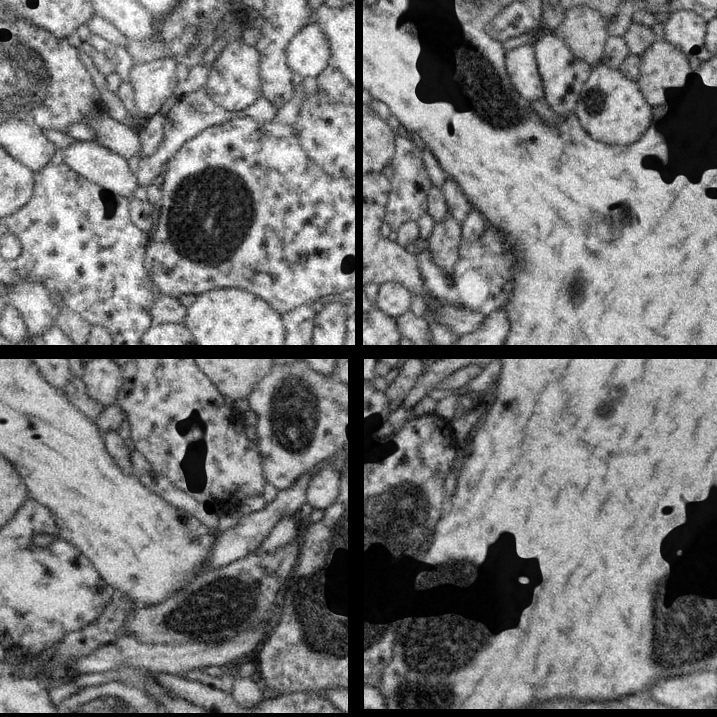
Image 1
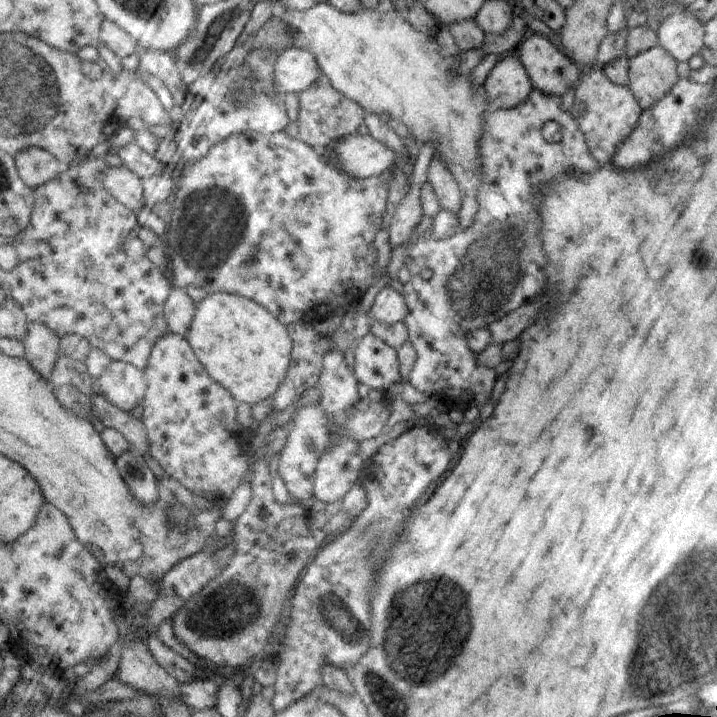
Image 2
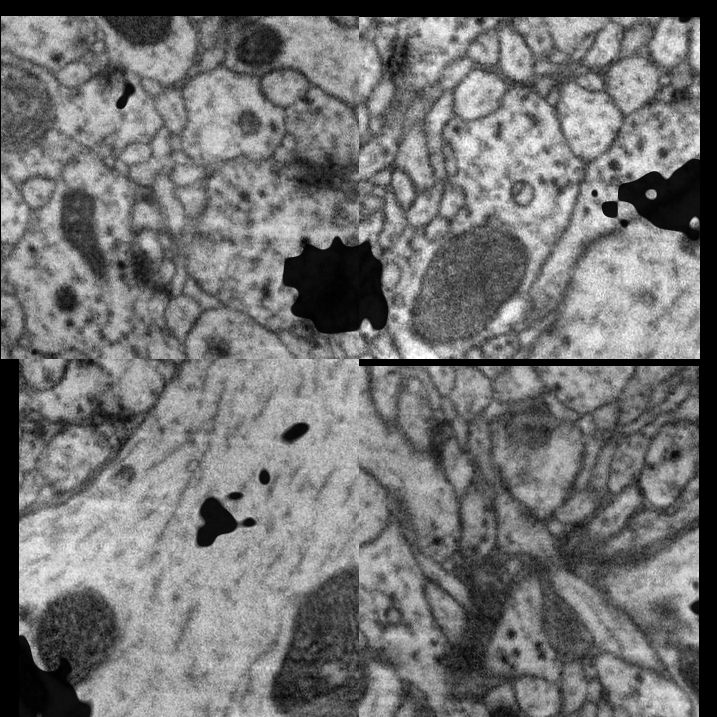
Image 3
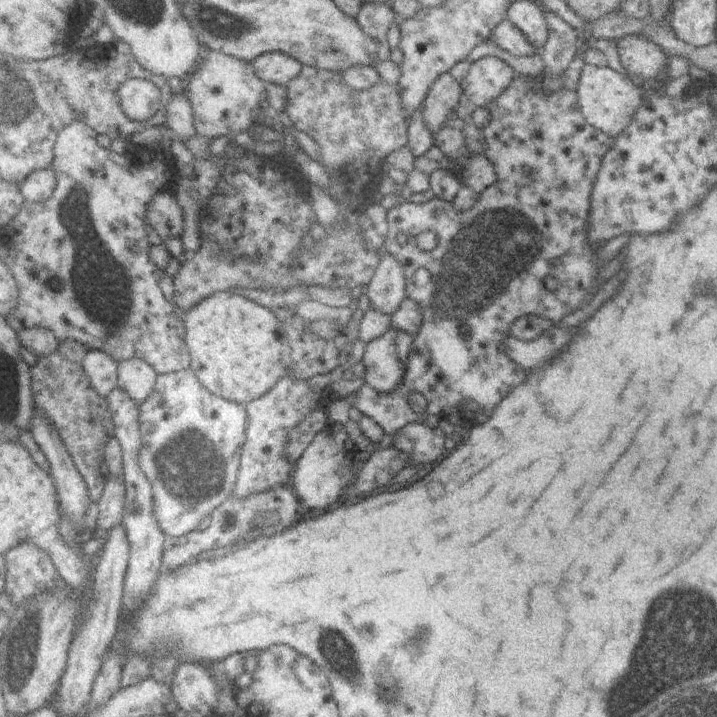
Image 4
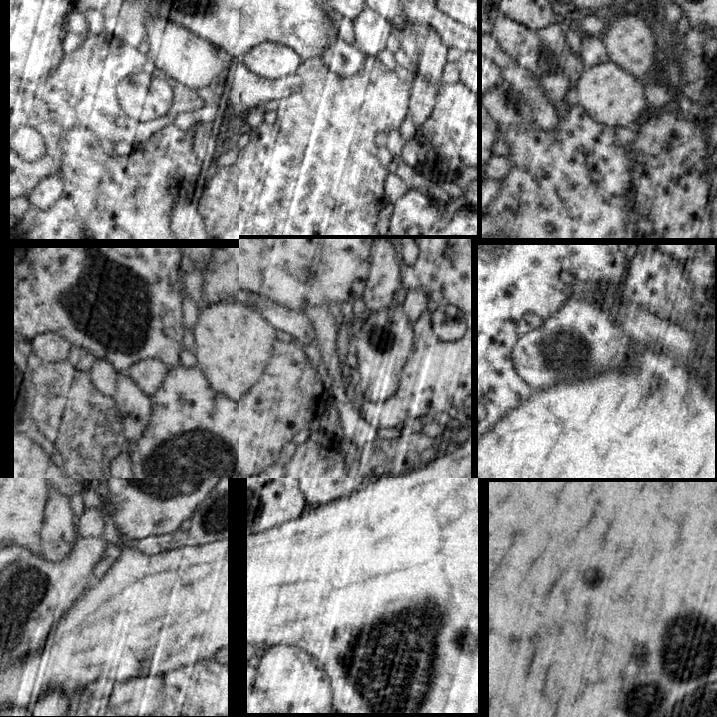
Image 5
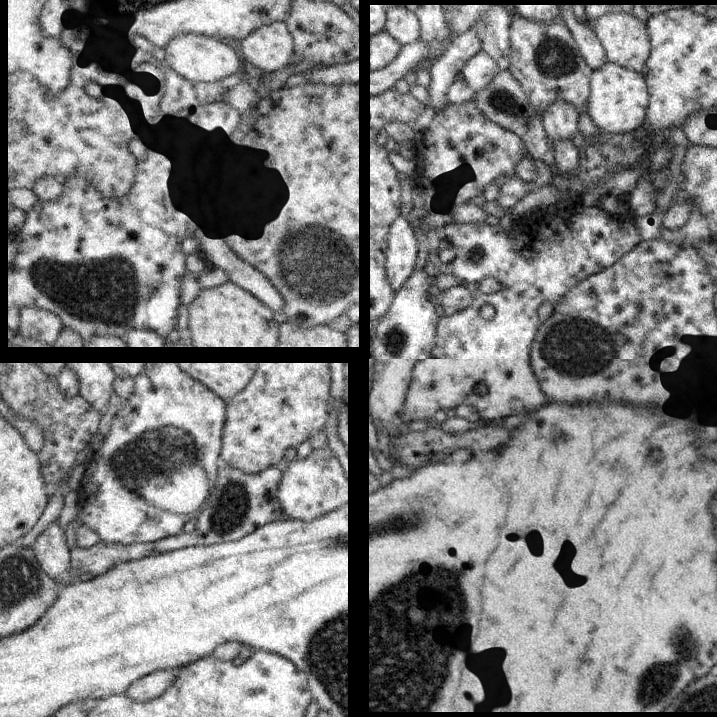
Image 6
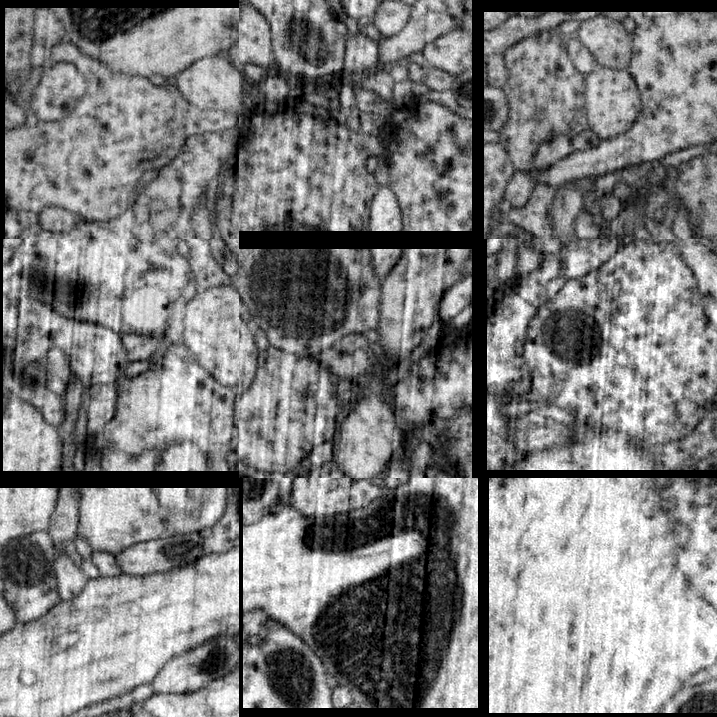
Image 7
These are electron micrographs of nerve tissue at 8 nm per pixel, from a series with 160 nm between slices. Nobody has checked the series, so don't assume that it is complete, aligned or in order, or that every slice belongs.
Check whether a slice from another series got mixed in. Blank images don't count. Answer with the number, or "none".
none

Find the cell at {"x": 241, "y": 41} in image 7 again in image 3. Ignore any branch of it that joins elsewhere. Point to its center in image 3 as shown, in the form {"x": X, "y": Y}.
{"x": 287, "y": 87}

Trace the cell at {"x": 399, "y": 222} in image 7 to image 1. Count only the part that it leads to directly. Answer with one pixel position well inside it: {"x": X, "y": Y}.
{"x": 394, "y": 300}

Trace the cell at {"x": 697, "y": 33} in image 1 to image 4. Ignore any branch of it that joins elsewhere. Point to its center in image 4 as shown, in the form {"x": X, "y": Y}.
{"x": 694, "y": 16}

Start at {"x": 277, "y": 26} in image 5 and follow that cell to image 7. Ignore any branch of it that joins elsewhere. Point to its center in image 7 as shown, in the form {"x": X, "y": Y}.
{"x": 141, "y": 22}

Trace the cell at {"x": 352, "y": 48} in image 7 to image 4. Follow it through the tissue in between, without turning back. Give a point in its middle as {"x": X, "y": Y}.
{"x": 377, "y": 18}

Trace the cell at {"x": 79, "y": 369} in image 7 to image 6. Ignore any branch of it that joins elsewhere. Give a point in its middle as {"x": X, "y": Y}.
{"x": 95, "y": 372}

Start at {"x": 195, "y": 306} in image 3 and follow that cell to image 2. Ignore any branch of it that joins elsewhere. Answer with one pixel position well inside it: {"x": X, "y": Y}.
{"x": 180, "y": 310}

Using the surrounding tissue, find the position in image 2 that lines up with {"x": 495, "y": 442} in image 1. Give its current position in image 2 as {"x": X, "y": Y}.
{"x": 490, "y": 451}

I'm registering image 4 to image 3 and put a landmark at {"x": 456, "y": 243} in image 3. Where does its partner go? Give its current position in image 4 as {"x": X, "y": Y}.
{"x": 474, "y": 226}

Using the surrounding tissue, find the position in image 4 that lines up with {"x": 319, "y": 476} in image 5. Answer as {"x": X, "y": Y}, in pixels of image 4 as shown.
{"x": 327, "y": 477}

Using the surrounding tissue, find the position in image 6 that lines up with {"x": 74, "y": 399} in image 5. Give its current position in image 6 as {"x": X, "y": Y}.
{"x": 50, "y": 395}

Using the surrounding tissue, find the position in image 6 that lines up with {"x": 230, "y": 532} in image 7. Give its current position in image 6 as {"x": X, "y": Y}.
{"x": 219, "y": 526}

